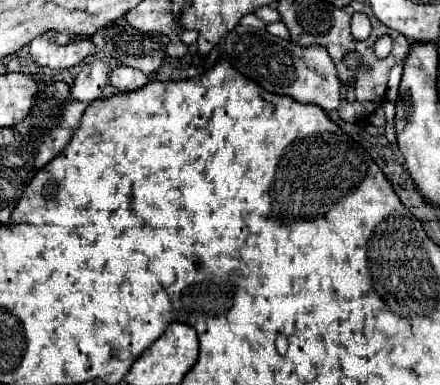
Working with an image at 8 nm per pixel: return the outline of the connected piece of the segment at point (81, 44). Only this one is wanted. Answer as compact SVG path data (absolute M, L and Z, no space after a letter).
M33 39L29 43L31 59L49 69L69 69L83 63L87 57L95 55L95 45L91 39L77 39L77 43L69 43L67 47L57 47L57 43L49 43L49 39Z

